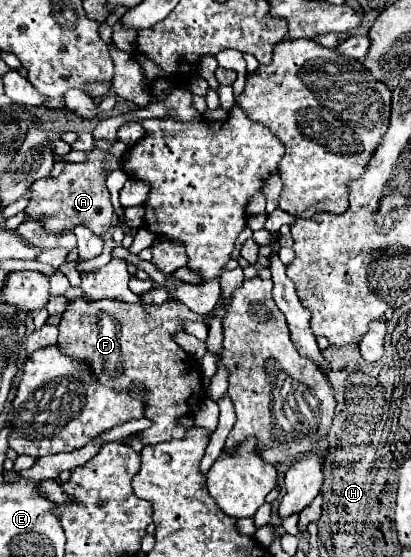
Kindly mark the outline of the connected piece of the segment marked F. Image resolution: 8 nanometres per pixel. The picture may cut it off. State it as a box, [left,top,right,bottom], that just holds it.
[57,268,243,452]

